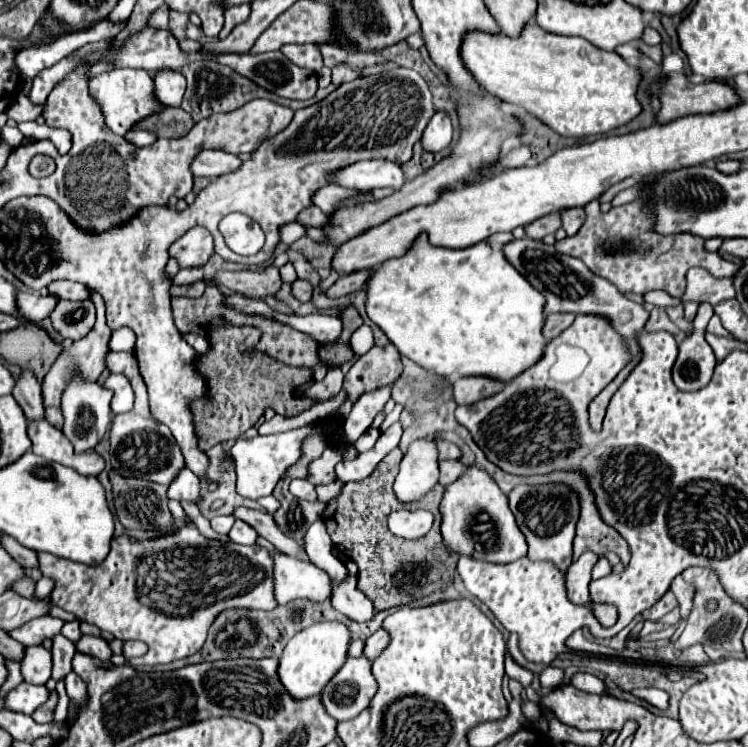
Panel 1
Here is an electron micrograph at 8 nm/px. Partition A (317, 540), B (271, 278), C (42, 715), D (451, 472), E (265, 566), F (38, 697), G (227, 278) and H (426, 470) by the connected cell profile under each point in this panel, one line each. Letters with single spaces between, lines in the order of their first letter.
A
B G
C
D
E
F
H

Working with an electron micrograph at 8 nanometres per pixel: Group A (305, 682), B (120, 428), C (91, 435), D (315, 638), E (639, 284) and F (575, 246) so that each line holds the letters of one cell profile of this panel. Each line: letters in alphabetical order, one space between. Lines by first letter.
A D
B
C
E F

